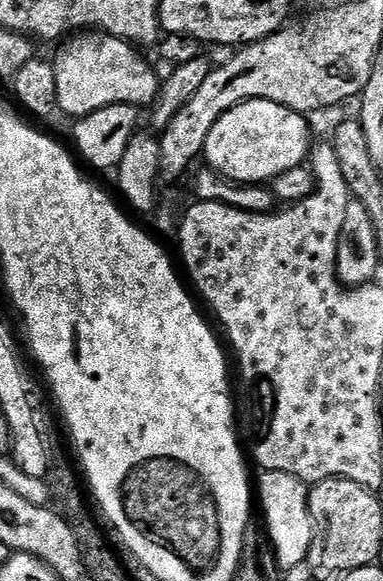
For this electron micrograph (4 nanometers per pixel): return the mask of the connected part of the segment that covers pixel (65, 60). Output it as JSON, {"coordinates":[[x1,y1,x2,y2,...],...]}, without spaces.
{"coordinates":[[81,31,64,40,60,47,53,64,57,75,58,110,61,113,65,112,71,115,71,118,78,119,109,105,128,104,149,107,154,104,160,91,160,79,155,73,154,66,149,61,147,63,140,55,142,52,130,42,98,31]]}

